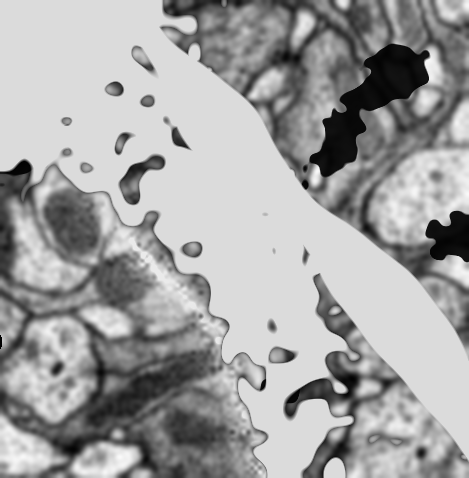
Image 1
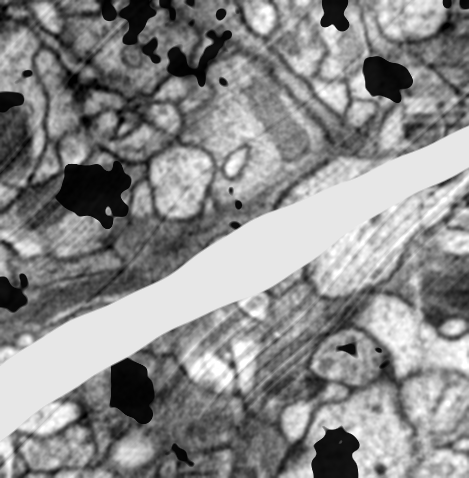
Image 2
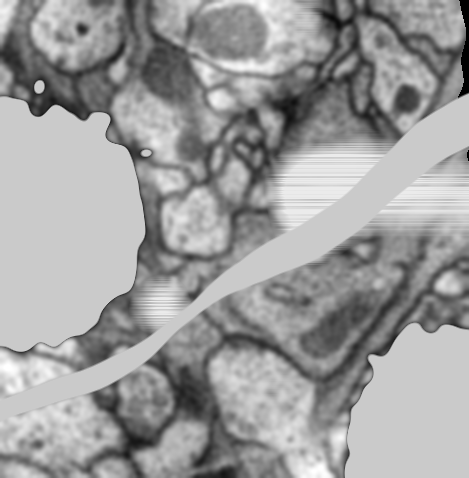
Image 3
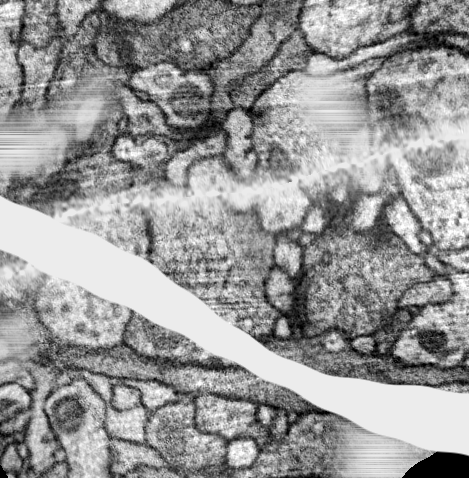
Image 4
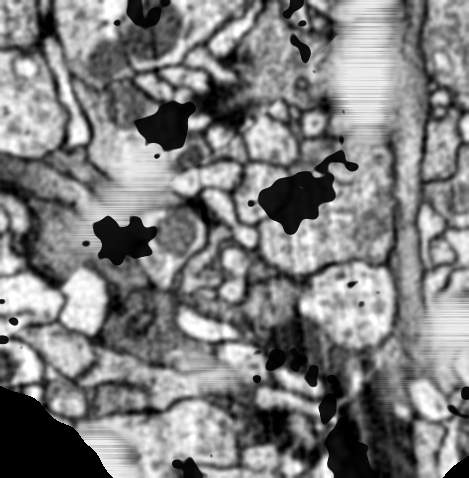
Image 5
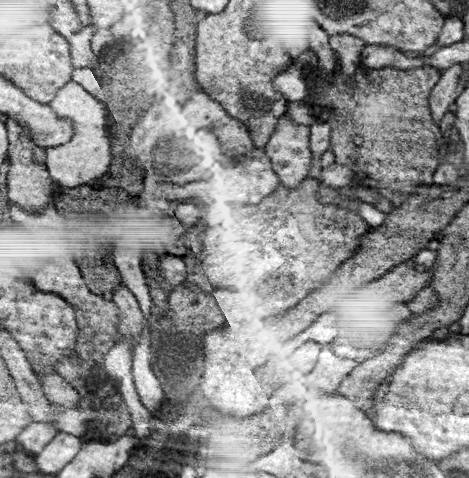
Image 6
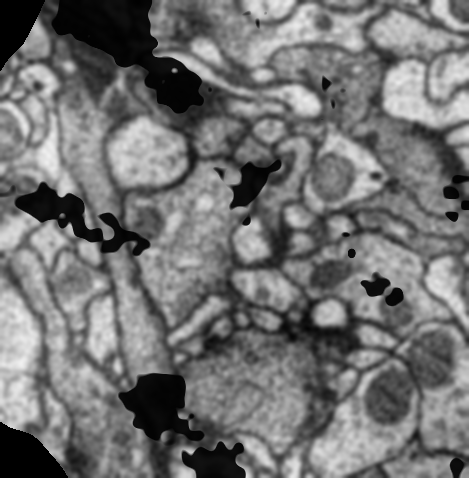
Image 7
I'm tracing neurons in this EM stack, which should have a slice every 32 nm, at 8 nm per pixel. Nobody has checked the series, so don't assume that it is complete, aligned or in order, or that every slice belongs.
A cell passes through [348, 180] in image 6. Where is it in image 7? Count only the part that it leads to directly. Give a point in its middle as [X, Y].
[219, 329]

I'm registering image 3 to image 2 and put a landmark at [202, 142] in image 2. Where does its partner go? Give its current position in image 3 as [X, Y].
[241, 237]

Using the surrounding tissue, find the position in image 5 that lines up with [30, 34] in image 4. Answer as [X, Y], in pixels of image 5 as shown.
[140, 401]

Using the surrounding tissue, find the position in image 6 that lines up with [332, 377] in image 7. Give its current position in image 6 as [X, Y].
[344, 56]

